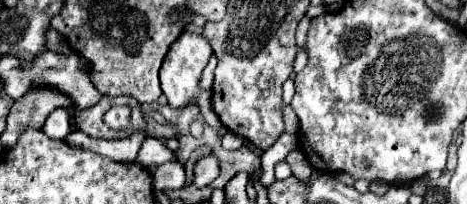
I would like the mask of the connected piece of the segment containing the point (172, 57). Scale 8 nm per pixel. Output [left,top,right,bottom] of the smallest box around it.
[160,31,222,129]

